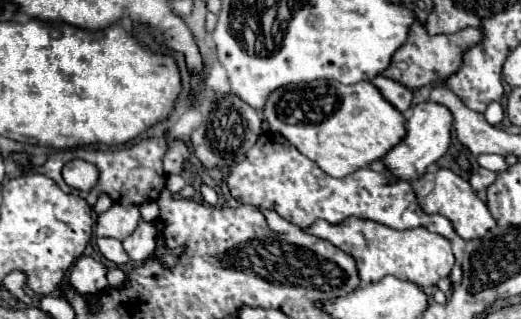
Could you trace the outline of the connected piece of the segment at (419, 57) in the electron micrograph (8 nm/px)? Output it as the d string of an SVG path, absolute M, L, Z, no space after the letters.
M415 21L415 25L411 27L411 33L409 33L409 41L395 51L391 65L383 71L383 75L403 83L409 89L445 83L463 65L463 53L469 47L479 45L481 37L483 37L481 29L475 29L475 27L467 27L457 33L451 33L451 35L429 35L425 31L425 27L419 21Z

